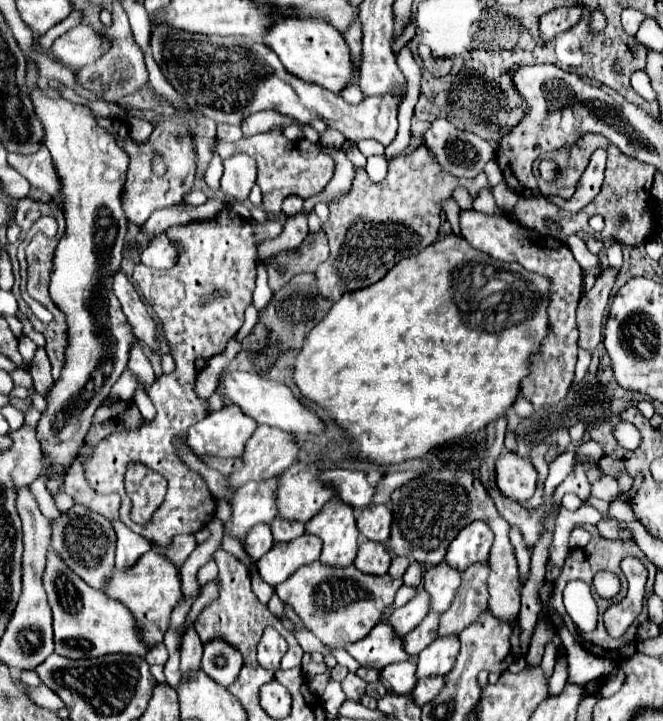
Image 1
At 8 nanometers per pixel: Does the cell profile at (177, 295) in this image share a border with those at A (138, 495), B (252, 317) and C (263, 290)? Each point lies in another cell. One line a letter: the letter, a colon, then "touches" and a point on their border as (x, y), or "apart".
A: touches (131, 499)
B: touches (244, 318)
C: touches (253, 290)

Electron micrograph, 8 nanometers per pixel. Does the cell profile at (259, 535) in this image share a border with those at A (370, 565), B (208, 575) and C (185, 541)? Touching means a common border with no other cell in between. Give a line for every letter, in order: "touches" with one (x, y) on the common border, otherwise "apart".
A: apart
B: apart
C: apart

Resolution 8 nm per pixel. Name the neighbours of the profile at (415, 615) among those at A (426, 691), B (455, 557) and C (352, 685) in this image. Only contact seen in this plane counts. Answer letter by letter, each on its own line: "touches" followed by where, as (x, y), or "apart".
A: apart
B: apart
C: apart

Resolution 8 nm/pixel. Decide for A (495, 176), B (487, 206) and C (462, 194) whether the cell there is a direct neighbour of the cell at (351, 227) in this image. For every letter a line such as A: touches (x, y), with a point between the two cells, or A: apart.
A: touches (487, 178)
B: touches (480, 190)
C: touches (463, 187)

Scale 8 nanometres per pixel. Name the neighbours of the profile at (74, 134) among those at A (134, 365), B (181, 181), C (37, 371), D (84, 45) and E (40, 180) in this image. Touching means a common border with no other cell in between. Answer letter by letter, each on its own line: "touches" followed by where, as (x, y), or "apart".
A: touches (129, 353)
B: touches (127, 166)
C: touches (49, 389)
D: apart
E: touches (55, 167)

